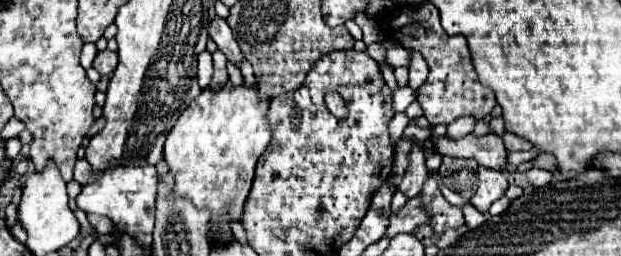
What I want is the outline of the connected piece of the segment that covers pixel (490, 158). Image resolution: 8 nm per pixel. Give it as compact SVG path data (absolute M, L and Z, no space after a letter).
M470 133L456 141L440 137L436 143L436 151L448 157L476 159L478 165L490 167L490 169L502 169L506 165L506 149L502 145L502 139L494 133L484 137L474 137Z

